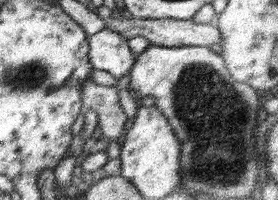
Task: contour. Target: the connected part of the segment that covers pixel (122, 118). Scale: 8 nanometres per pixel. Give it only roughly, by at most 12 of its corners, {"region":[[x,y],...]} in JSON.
{"region":[[128,76],[112,86],[91,77],[82,82],[82,111],[96,111],[108,141],[118,141],[127,117],[118,93]]}

